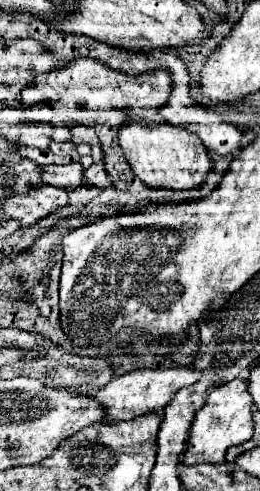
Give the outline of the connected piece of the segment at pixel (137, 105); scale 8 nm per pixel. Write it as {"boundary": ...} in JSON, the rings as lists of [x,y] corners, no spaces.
{"boundary":[[[82,58],[72,62],[64,70],[50,70],[46,74],[36,76],[36,80],[22,90],[20,104],[24,108],[30,108],[32,104],[52,104],[52,108],[64,104],[80,104],[80,108],[128,108],[138,112],[142,110],[138,116],[154,116],[168,100],[168,96],[170,84],[168,72],[164,70],[158,70],[154,74],[130,76],[124,72],[112,72],[98,60]]]}

